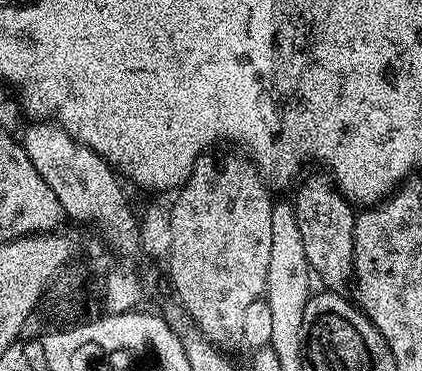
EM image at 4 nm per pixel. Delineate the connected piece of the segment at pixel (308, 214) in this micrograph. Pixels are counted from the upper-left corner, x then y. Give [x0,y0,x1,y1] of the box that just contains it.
[291,172,354,291]

